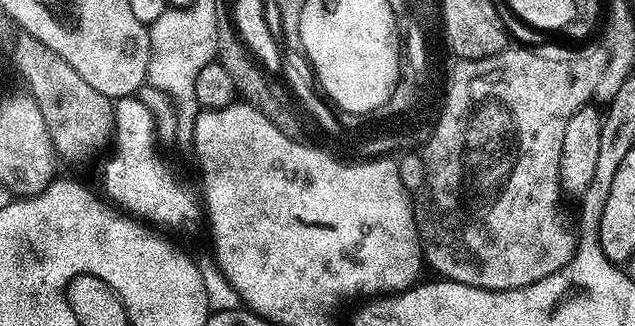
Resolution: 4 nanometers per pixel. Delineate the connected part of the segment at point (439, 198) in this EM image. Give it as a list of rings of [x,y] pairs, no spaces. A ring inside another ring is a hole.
[[[508,46],[503,51],[485,58],[454,61],[455,65],[447,76],[447,90],[445,86],[441,96],[441,107],[435,128],[421,148],[427,171],[425,185],[427,197],[423,200],[423,208],[421,204],[415,213],[415,224],[419,228],[419,240],[423,243],[425,264],[428,269],[432,268],[435,271],[436,277],[490,292],[504,292],[524,288],[533,282],[541,282],[541,278],[549,278],[549,274],[557,274],[575,256],[580,237],[577,235],[576,225],[571,225],[570,214],[563,209],[565,181],[561,174],[561,148],[565,146],[565,126],[569,126],[569,118],[573,118],[573,114],[577,114],[577,110],[594,97],[597,78],[601,78],[607,65],[606,47],[581,47],[585,46],[575,46],[572,52],[563,52],[552,60],[539,52],[534,52],[531,48]]]

